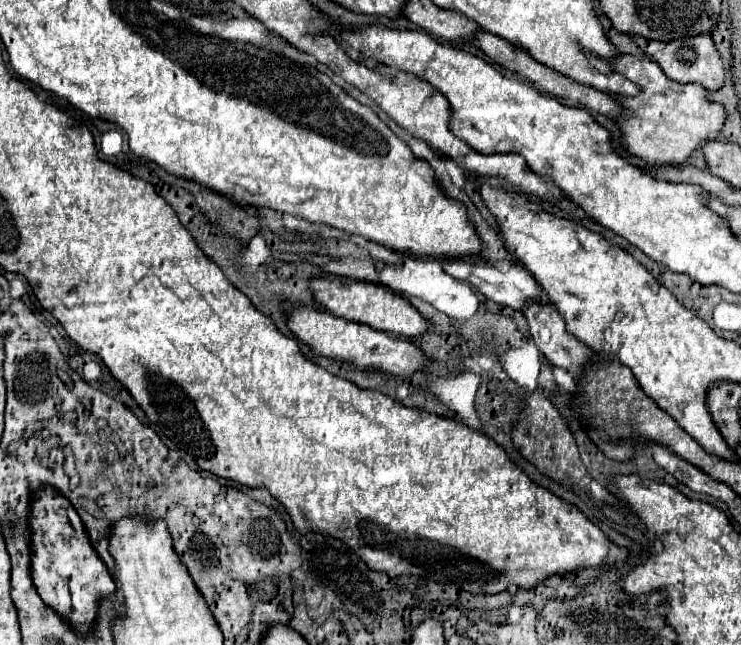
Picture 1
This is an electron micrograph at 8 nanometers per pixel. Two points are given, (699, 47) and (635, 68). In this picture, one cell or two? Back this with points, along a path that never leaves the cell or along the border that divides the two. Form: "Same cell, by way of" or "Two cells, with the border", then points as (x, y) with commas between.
Two cells, with the border (648, 58), (656, 61), (669, 79), (673, 79), (677, 83), (699, 84), (708, 92)

